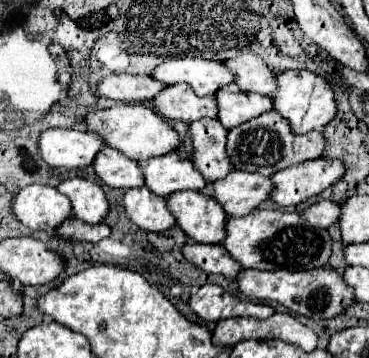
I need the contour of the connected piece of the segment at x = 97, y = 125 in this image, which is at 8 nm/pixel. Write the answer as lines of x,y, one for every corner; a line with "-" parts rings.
116,105
104,111
94,111
84,121
88,131
98,133
106,145
116,147
134,161
148,161
152,157
172,153
172,149
178,149
182,143
178,131
148,105

